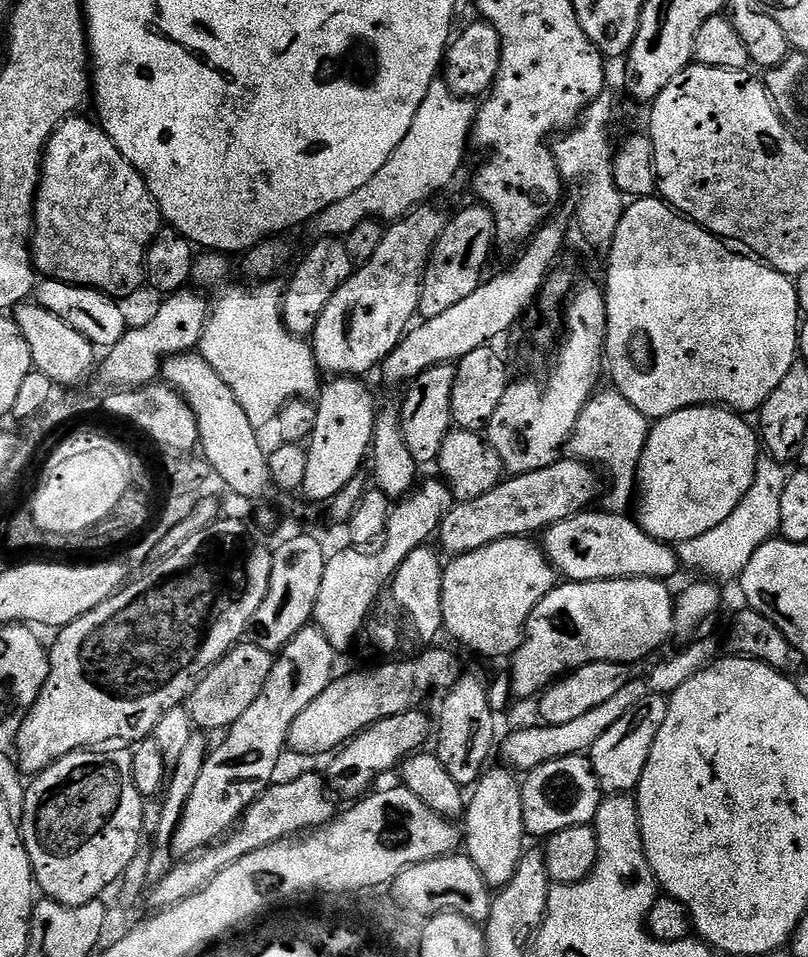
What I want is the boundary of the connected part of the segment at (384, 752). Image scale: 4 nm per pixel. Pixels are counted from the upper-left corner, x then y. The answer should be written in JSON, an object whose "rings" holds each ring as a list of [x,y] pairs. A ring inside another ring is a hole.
{"rings":[[[424,710],[398,714],[394,718],[386,718],[377,724],[353,736],[347,744],[343,745],[331,757],[332,765],[326,771],[327,779],[344,796],[360,798],[373,787],[372,783],[383,772],[388,772],[392,767],[403,765],[409,756],[419,753],[424,743],[431,741],[434,736],[434,724],[428,721]],[[369,787],[369,788],[368,788]],[[368,788],[368,789],[367,789]]]}

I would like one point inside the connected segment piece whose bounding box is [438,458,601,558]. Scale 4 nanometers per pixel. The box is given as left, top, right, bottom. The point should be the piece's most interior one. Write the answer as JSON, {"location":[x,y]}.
{"location":[519,505]}

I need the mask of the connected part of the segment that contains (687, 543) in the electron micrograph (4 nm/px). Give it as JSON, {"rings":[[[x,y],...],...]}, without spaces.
{"rings":[[[761,455],[754,470],[754,482],[742,502],[738,502],[734,514],[730,514],[726,522],[718,522],[714,530],[706,530],[706,534],[685,540],[679,545],[681,565],[692,572],[701,572],[704,575],[701,577],[712,582],[735,581],[740,577],[754,553],[780,531],[782,490],[786,490],[789,478],[789,473],[784,472],[784,468],[785,465],[773,456]]]}

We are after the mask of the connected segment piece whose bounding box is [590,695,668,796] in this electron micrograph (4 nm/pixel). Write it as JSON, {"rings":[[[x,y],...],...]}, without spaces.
{"rings":[[[650,695],[642,698],[638,706],[633,706],[623,718],[618,718],[598,742],[594,742],[590,759],[594,766],[594,774],[598,774],[601,793],[608,796],[622,796],[635,793],[638,782],[642,778],[642,770],[646,770],[646,758],[650,758],[650,750],[654,746],[654,738],[658,738],[658,730],[666,722],[668,700],[662,696]]]}

